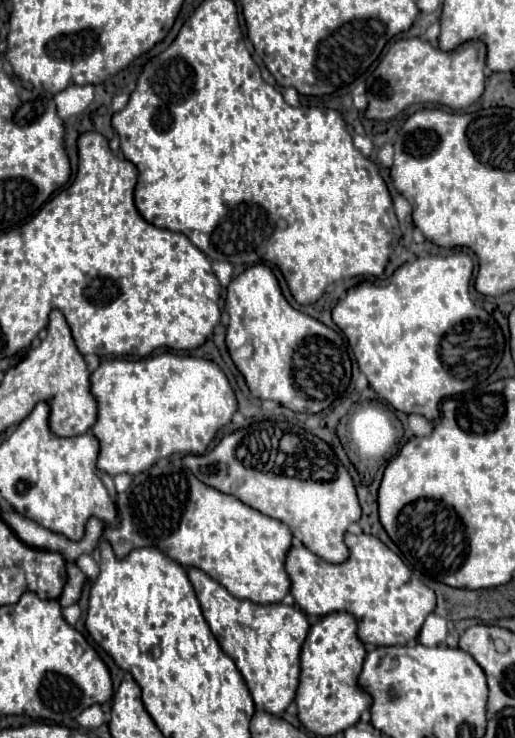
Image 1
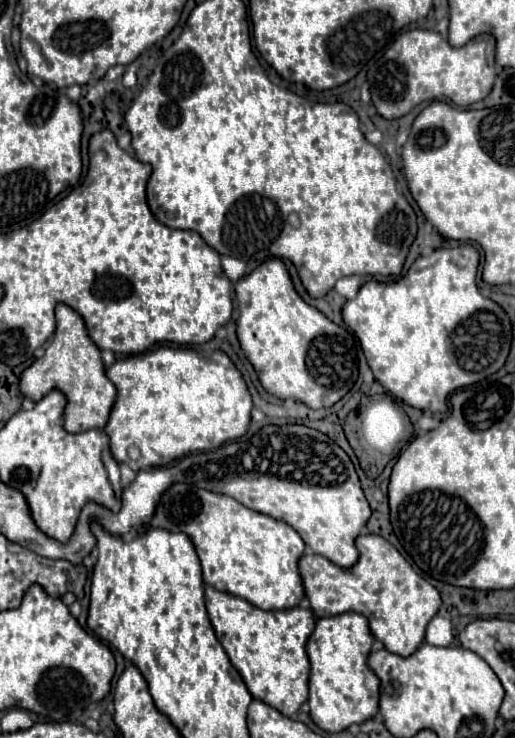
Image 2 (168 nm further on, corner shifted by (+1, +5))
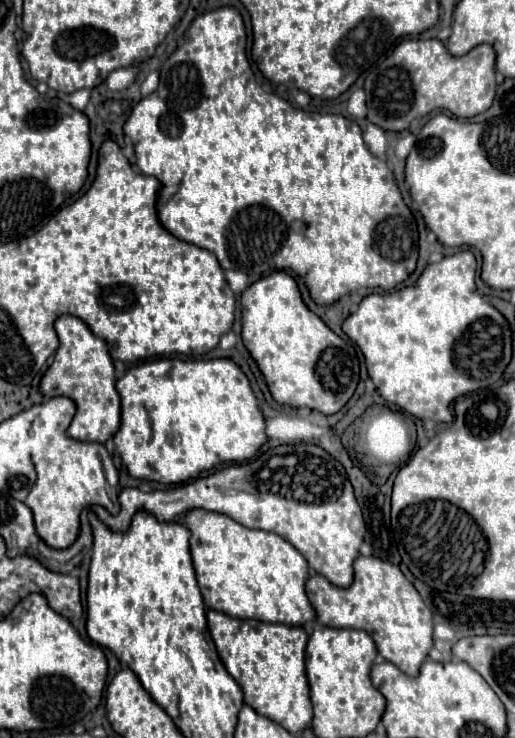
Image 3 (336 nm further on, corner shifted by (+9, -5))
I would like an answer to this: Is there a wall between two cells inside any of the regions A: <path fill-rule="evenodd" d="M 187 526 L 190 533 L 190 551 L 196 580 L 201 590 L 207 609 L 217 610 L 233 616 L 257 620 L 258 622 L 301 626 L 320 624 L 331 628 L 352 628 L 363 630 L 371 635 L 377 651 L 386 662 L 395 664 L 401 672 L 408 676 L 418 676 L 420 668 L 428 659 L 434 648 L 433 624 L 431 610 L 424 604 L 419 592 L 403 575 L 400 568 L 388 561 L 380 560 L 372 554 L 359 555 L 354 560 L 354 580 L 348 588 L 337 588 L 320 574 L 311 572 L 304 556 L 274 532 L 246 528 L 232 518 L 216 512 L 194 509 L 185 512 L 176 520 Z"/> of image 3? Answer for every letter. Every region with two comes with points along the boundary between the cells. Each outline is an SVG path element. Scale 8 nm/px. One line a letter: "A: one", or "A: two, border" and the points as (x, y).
A: two, border (311, 572), (305, 582), (305, 591), (315, 612), (315, 623)

